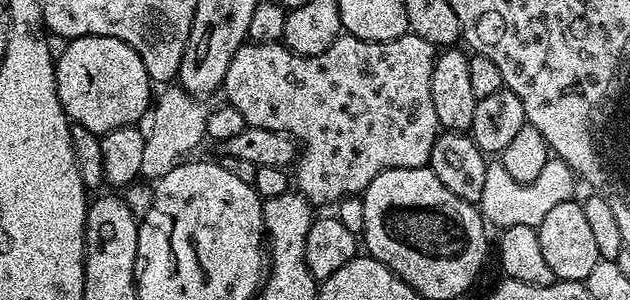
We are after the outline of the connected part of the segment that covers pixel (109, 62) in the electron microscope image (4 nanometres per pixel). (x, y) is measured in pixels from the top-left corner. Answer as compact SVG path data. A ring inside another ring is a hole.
M76 37L54 67L62 110L71 122L96 134L138 125L152 105L152 82L140 55L115 37Z

